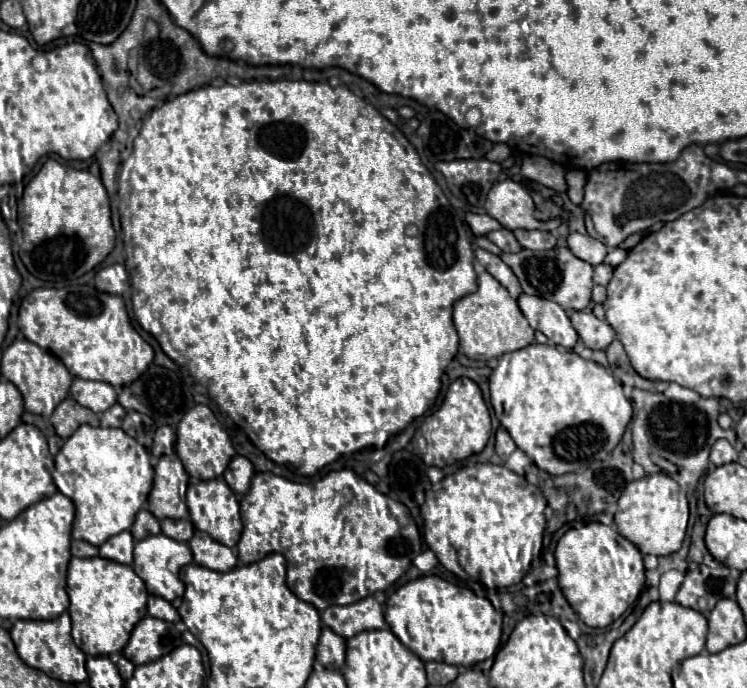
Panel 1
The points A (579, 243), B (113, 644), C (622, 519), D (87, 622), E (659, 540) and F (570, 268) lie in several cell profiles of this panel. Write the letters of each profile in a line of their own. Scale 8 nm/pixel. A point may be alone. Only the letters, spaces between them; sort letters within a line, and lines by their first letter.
A
B D
C E
F

